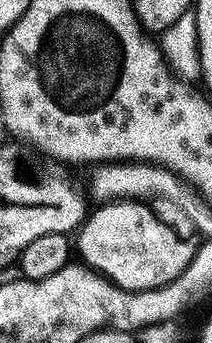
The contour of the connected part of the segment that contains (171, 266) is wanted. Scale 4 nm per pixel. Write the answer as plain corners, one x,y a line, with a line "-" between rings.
106,202
98,206
97,219
90,218
85,221
75,235
75,251
76,254
77,251
81,254
80,262
84,266
96,268
115,286
128,291
150,291
175,282
189,268
189,263
195,254
195,247
187,240
180,239
151,208
153,207
144,202

